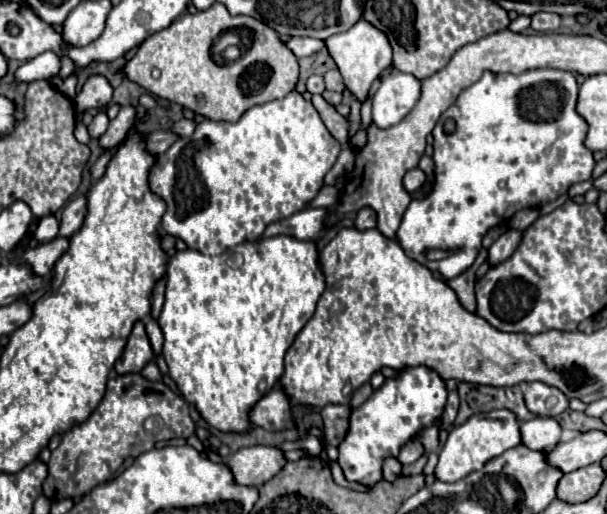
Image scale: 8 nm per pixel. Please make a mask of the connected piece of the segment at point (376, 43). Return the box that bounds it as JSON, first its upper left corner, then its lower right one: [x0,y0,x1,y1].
[326,20,392,102]

